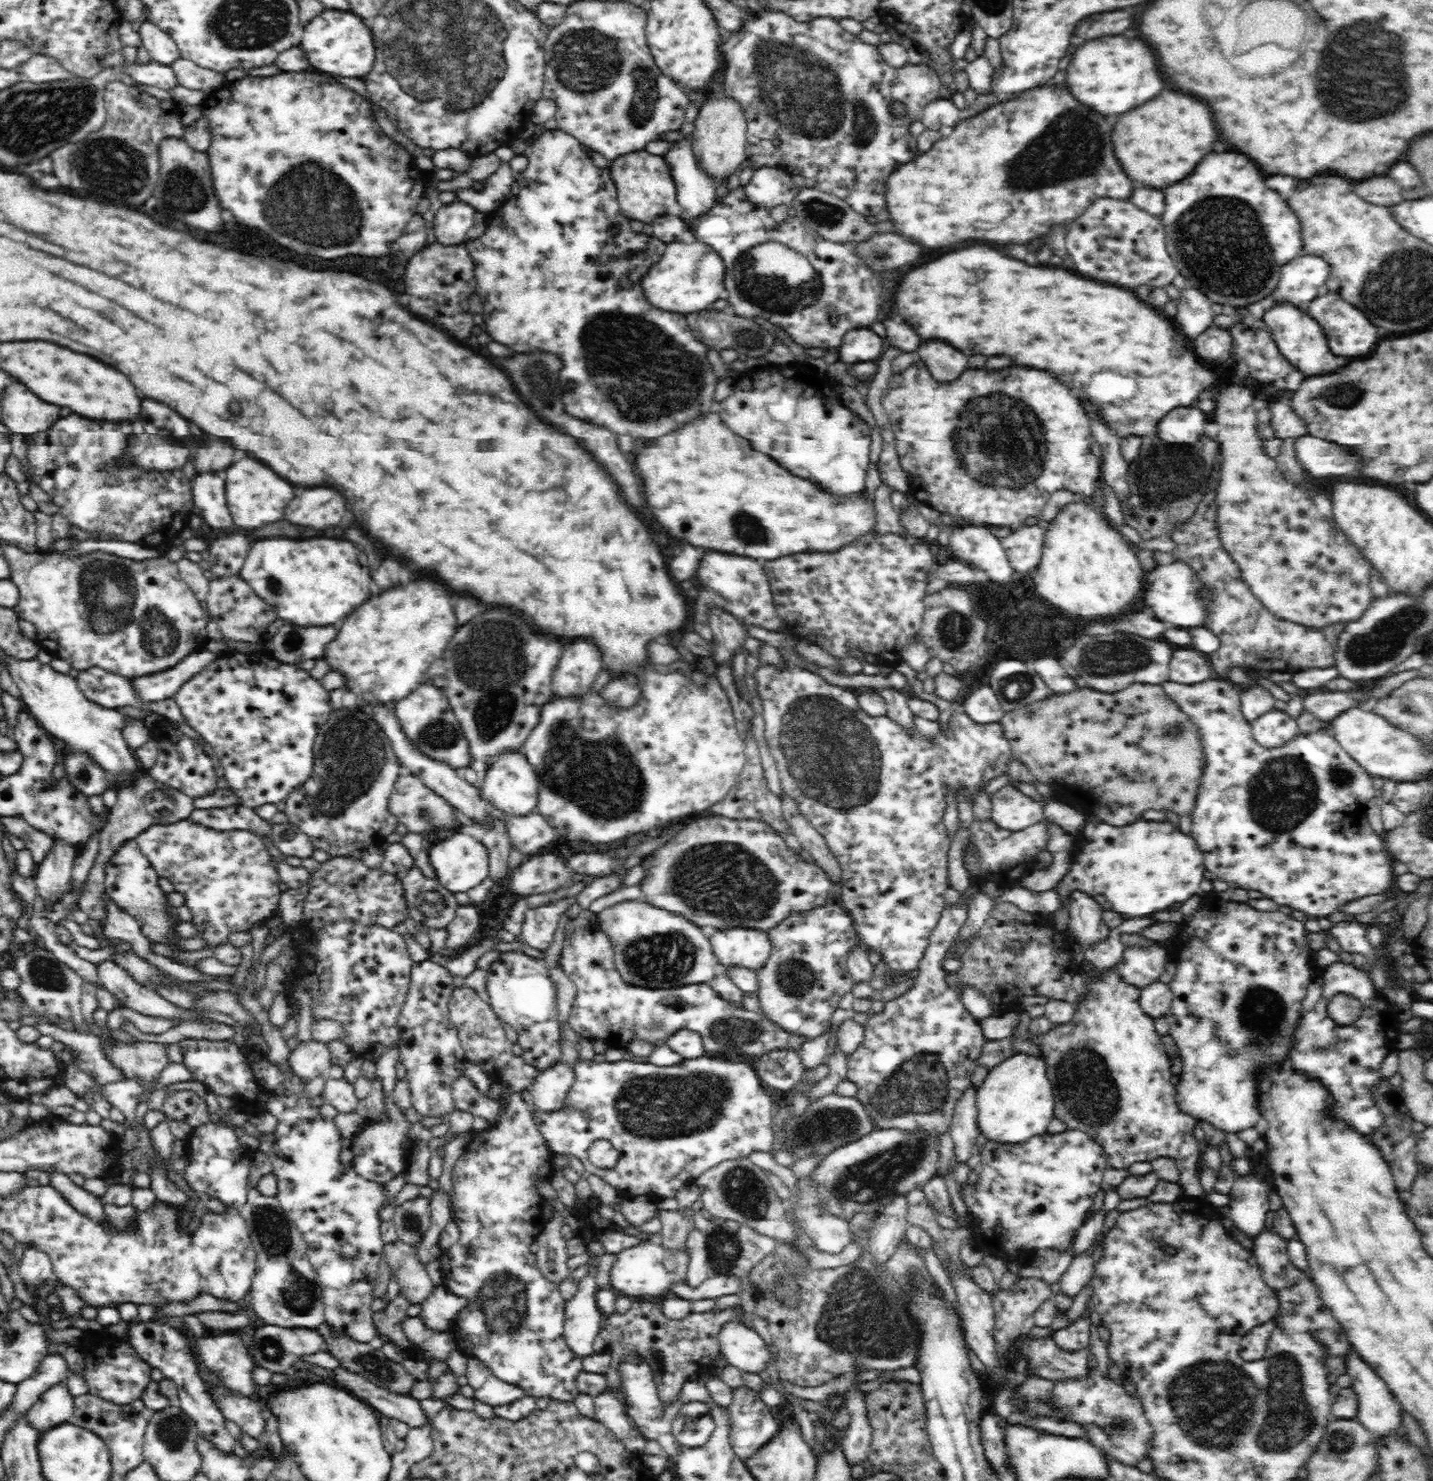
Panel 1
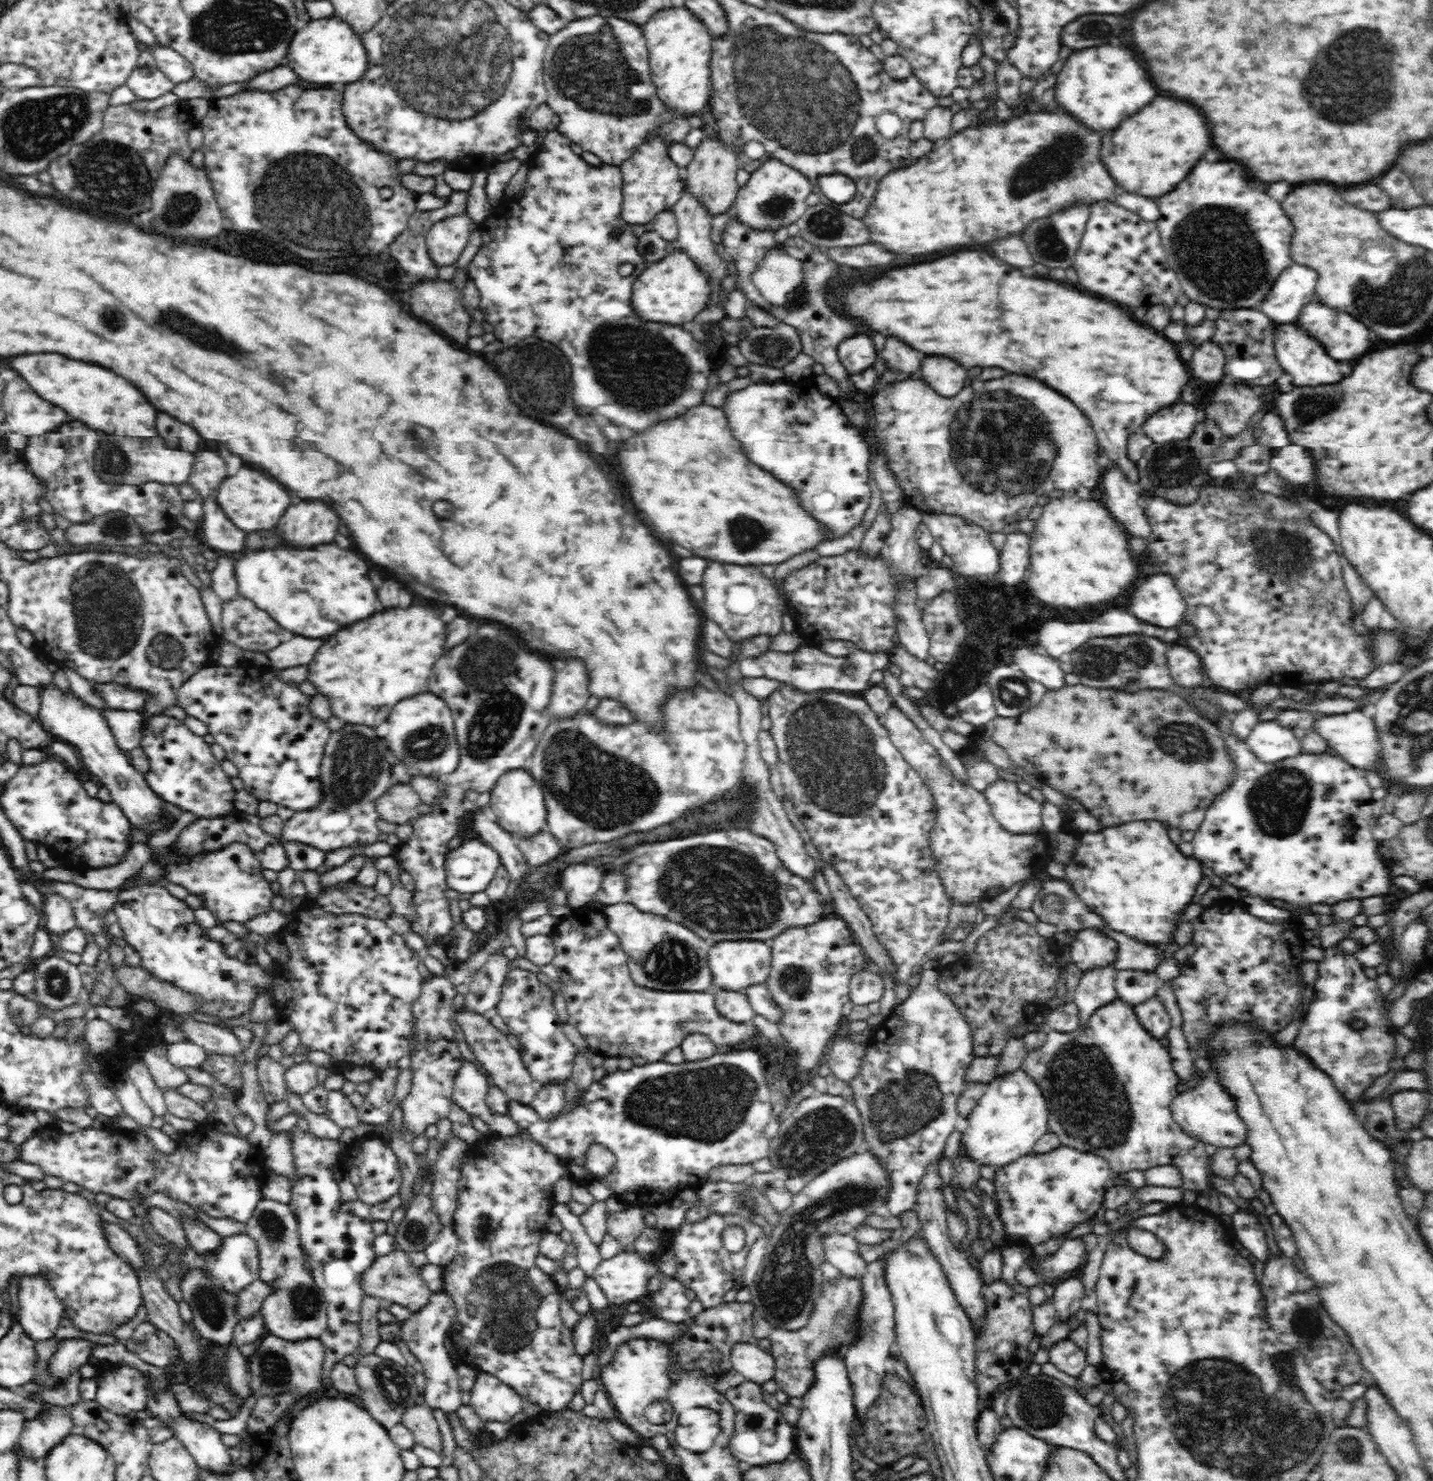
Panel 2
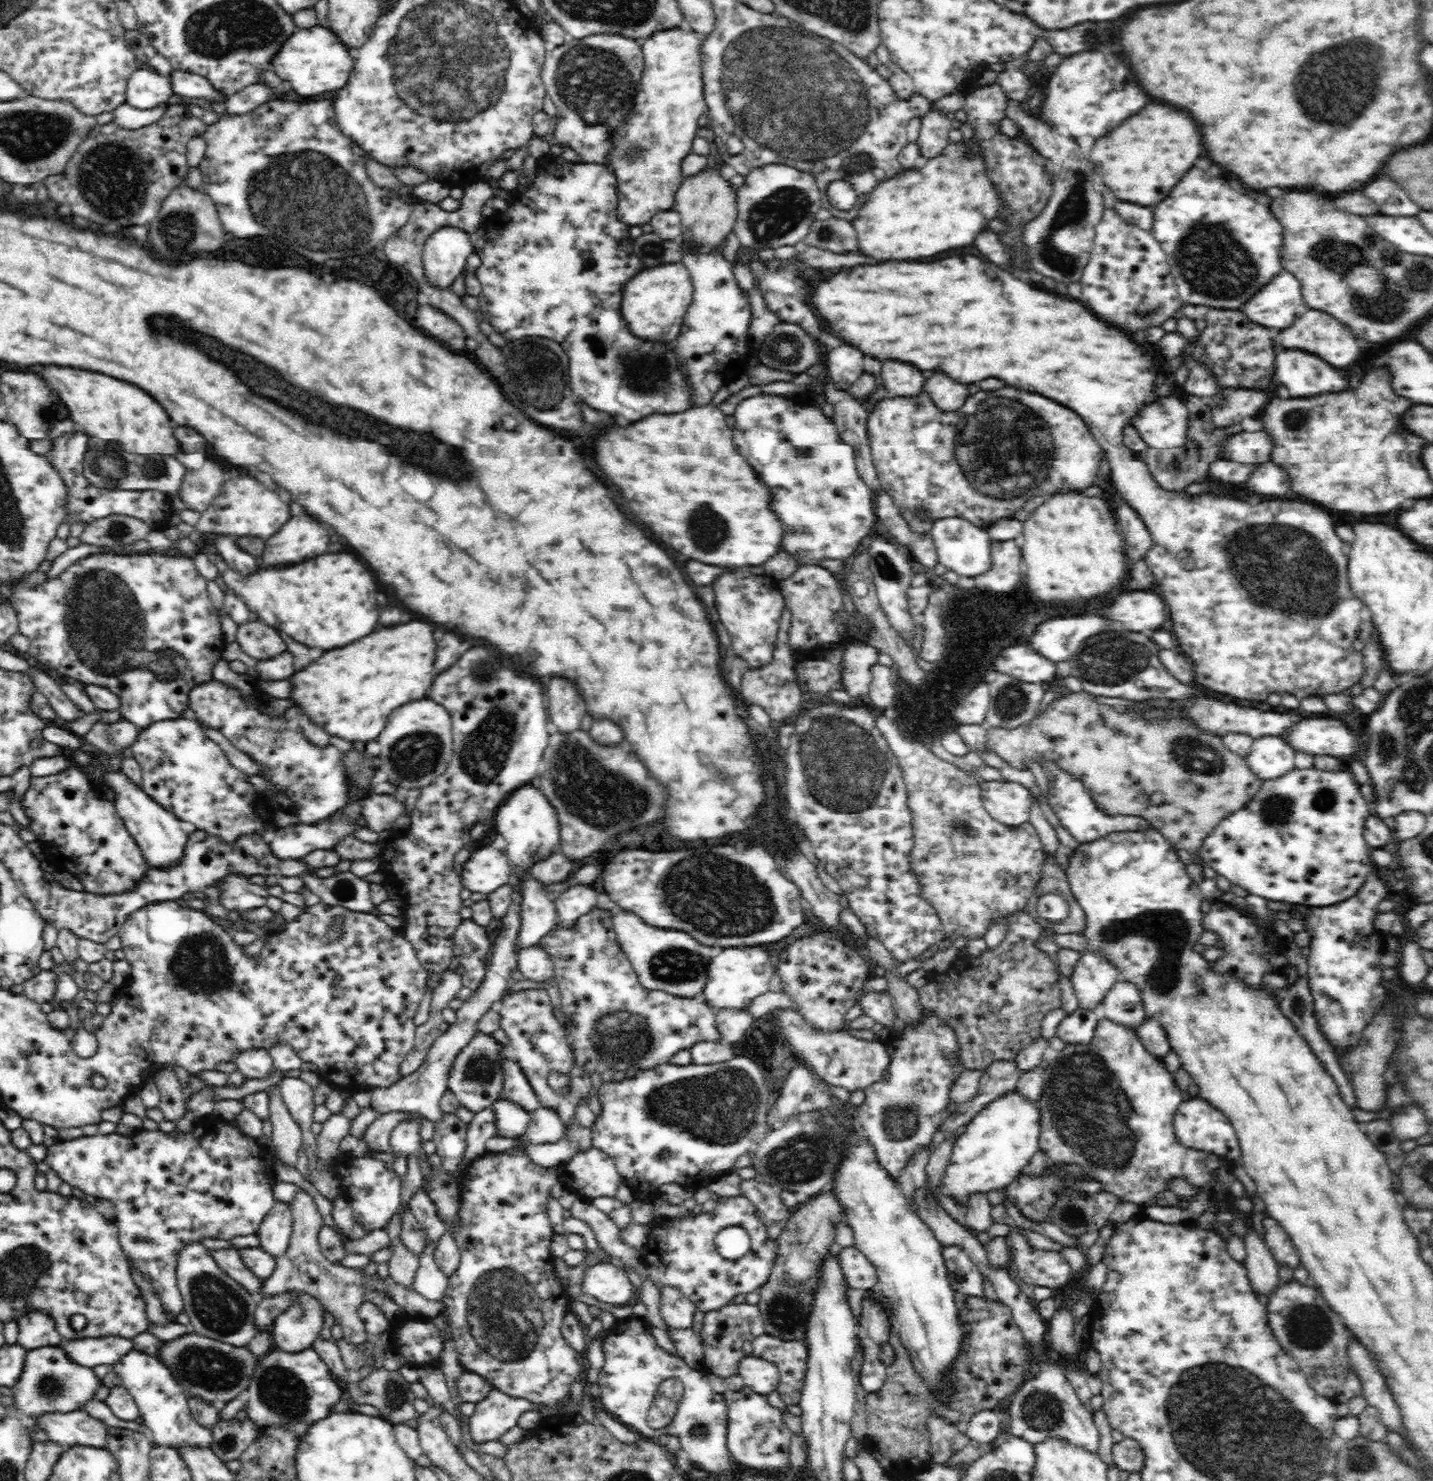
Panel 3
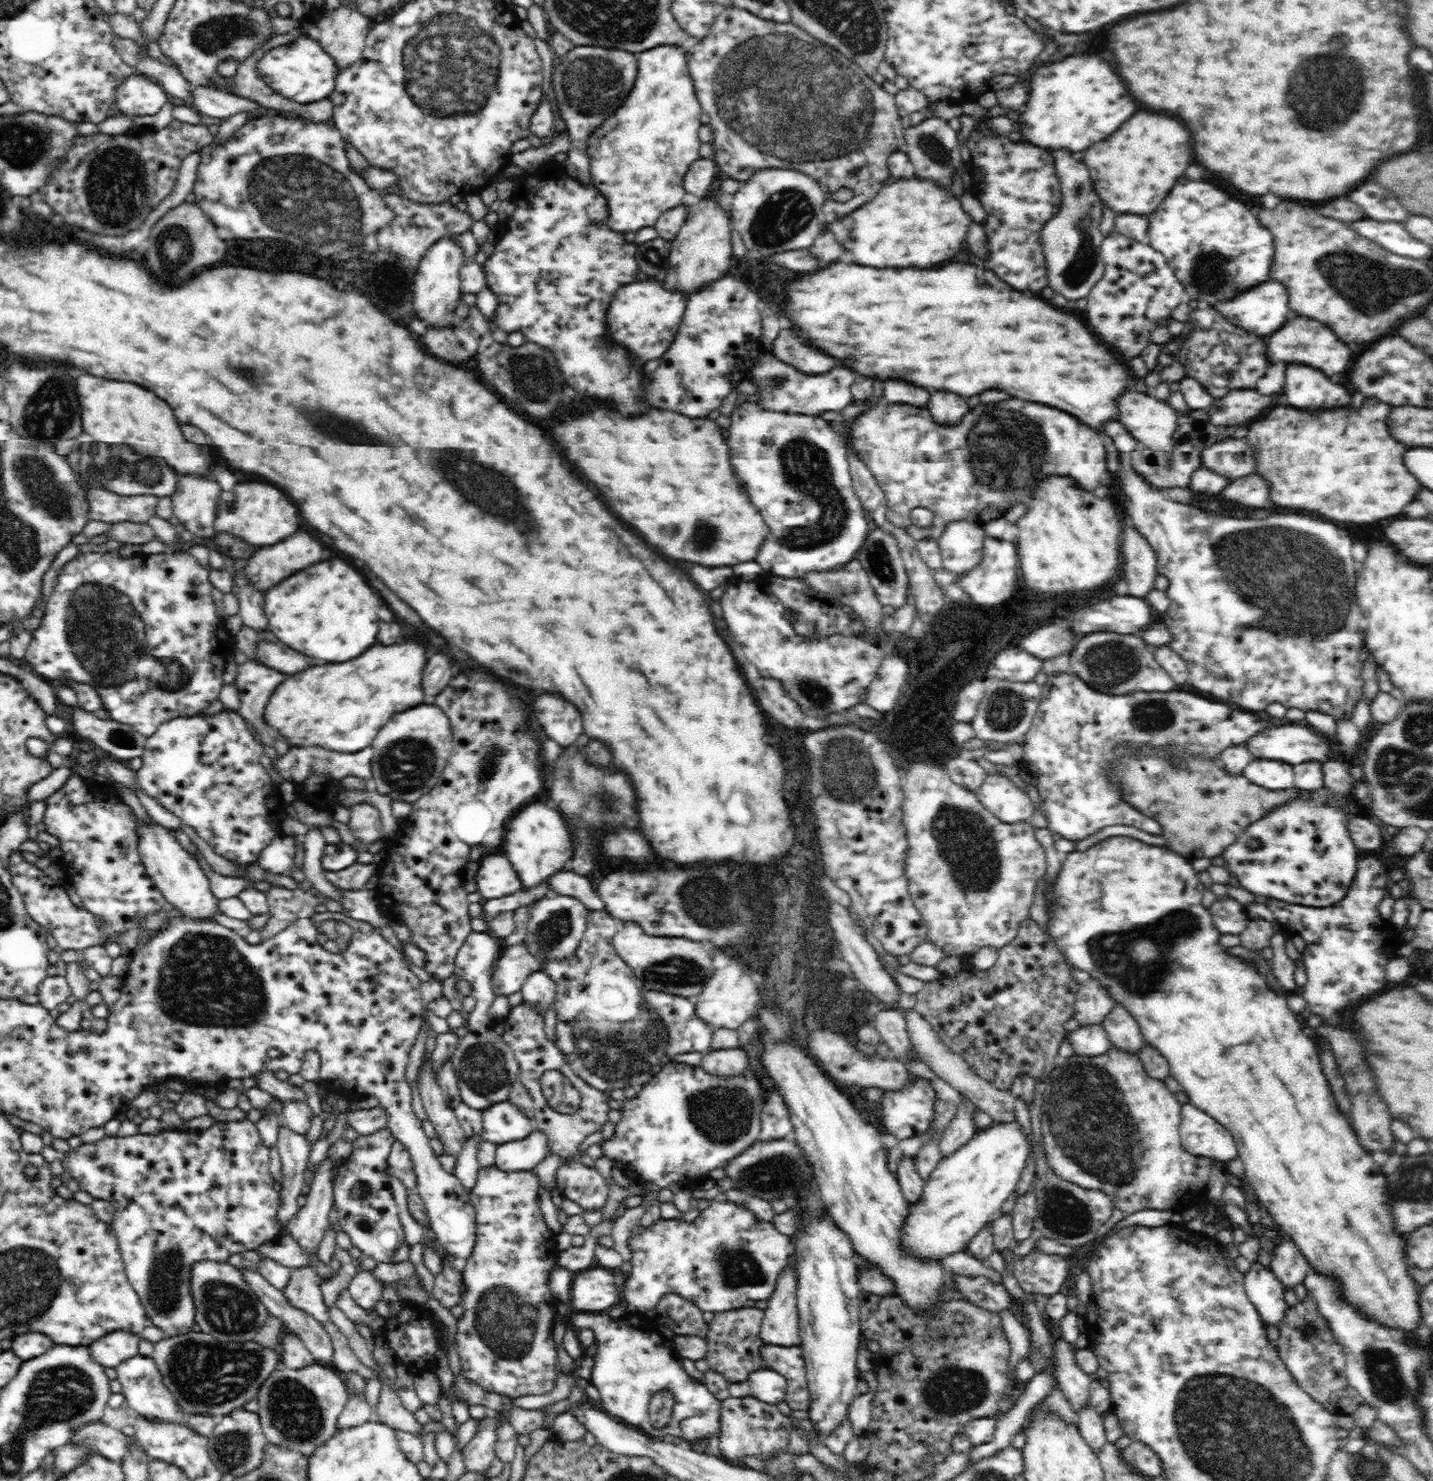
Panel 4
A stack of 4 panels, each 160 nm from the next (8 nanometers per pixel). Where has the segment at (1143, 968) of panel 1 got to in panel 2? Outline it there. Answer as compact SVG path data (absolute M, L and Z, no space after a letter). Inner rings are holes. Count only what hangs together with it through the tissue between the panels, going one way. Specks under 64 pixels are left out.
M1119 970L1114 978L1117 998L1130 1003L1132 1008L1154 997L1161 984L1156 971Z

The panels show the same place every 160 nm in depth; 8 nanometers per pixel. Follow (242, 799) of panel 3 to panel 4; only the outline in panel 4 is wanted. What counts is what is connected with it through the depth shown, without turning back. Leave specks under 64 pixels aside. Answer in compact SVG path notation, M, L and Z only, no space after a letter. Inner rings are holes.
M223 710L213 714L202 714L192 717L173 718L172 720L160 723L157 726L157 731L147 738L144 754L142 754L144 766L136 771L135 774L137 775L139 787L148 796L155 798L166 810L174 813L184 825L192 827L200 838L204 838L212 846L212 850L216 854L222 856L222 858L226 858L226 860L245 865L254 863L259 857L260 852L262 852L262 849L266 848L274 837L280 836L278 832L282 832L281 826L278 826L276 822L266 822L266 820L272 820L272 816L270 816L272 808L268 808L268 806L272 806L272 800L274 800L272 794L280 793L281 789L275 786L272 778L266 774L266 770L261 764L261 757L265 754L264 747L260 739L258 740L248 728L245 718L242 718L242 716L233 710Z

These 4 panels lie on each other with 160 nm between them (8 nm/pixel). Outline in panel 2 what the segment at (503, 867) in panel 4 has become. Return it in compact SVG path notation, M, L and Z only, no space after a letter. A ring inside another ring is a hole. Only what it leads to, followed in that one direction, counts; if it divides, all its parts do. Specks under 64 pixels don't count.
M480 838L464 841L456 850L448 851L445 855L445 873L448 887L458 893L474 895L478 892L485 892L494 880L496 871L501 864L498 852L487 845Z

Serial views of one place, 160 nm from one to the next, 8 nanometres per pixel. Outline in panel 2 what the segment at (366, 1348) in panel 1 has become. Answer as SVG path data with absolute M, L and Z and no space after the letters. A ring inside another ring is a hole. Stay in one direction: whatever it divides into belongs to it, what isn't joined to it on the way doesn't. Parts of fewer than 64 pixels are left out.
M374 1353L364 1356L364 1358L360 1357L358 1366L353 1370L355 1371L356 1384L360 1389L357 1397L364 1409L368 1410L372 1417L388 1431L400 1424L403 1414L416 1404L416 1398L419 1396L418 1388L414 1384L415 1377L410 1376L404 1366L400 1366L392 1360L382 1360Z

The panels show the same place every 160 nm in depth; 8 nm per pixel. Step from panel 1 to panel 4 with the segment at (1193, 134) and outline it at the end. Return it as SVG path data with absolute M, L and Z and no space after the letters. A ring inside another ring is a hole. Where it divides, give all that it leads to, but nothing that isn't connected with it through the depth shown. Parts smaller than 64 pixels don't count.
M1138 112L1104 142L1084 152L1100 200L1120 214L1152 214L1192 162L1190 132L1174 118Z

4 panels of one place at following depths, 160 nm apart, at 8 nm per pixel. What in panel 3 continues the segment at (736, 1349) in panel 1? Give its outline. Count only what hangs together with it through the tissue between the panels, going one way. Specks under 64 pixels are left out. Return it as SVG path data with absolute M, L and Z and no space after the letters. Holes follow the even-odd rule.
M753 1354L747 1357L739 1364L739 1375L745 1386L764 1396L777 1390L780 1382L777 1367L766 1360L755 1358Z

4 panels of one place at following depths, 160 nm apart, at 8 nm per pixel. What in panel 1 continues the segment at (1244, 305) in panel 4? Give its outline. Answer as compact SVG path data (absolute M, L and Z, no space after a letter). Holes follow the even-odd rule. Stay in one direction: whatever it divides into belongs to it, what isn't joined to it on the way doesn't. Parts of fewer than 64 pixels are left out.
M1304 253L1282 268L1278 292L1271 299L1286 299L1306 310L1311 300L1329 294L1326 280L1331 273L1332 266L1324 258Z

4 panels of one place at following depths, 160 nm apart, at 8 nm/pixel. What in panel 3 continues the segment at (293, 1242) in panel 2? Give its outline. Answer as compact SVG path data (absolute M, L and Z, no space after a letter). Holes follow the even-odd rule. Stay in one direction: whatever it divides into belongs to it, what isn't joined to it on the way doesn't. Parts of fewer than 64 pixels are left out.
M278 1200L260 1224L257 1236L262 1243L261 1250L274 1258L283 1256L288 1251L292 1234L293 1216L290 1205ZM302 1293L300 1306L280 1313L270 1325L275 1348L297 1352L306 1350L320 1336L325 1309L307 1293Z

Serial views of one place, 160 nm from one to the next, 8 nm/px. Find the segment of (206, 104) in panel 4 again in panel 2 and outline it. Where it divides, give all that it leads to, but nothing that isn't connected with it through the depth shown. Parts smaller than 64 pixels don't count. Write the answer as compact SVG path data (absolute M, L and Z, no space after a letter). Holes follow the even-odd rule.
M157 45L152 50L158 68L167 75L168 79L175 85L180 83L187 83L190 79L196 77L192 64L188 59L182 57L178 52L168 48Z

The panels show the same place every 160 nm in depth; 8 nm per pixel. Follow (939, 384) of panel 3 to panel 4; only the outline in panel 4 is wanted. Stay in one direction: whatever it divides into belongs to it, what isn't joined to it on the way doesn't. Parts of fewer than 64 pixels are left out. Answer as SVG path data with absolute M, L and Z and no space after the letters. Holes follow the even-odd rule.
M932 392L928 408L936 422L948 422L948 426L956 426L956 422L970 410L968 400L952 392Z

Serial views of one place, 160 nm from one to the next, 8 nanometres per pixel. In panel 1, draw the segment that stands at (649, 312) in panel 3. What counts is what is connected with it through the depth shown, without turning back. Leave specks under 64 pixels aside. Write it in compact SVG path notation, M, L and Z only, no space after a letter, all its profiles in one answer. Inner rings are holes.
M696 241L692 244L686 242L667 243L668 248L662 254L660 262L648 270L644 276L642 286L644 294L652 305L662 310L682 312L683 315L689 312L711 308L711 304L719 300L720 292L724 290L725 265L721 256L708 244Z

